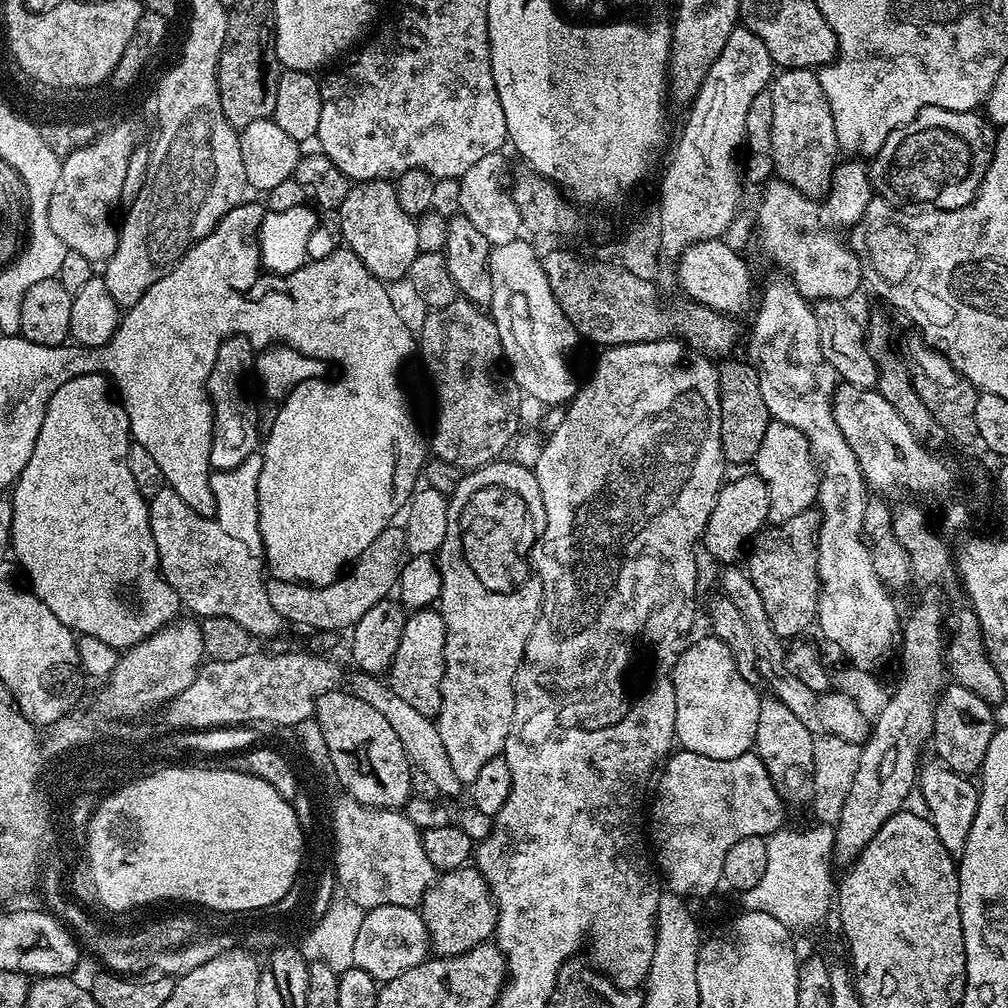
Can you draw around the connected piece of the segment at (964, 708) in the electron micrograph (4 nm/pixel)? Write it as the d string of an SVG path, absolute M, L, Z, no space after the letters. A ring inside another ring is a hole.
M959 686L945 687L936 703L934 726L932 727L931 747L936 747L939 763L952 772L961 774L979 773L986 758L986 746L998 727L998 719L993 705L984 700L974 690ZM973 772L973 773L972 773Z

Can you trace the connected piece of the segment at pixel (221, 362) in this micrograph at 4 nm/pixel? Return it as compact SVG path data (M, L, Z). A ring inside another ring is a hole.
M244 335L228 336L219 344L218 355L214 366L211 367L210 378L207 379L208 397L212 403L213 417L209 465L215 470L234 469L240 464L236 456L240 456L241 460L249 456L246 452L224 452L224 448L232 448L232 444L240 444L240 448L252 448L252 444L255 444L259 411L254 404L253 406L248 404L245 396L238 390L242 376L253 369L255 357L256 349ZM236 416L240 416L240 440L232 440L232 432L236 432L232 424L236 424ZM248 424L252 424L252 428L248 428ZM220 432L228 432L228 440L220 440ZM224 456L228 456L228 460L224 460Z

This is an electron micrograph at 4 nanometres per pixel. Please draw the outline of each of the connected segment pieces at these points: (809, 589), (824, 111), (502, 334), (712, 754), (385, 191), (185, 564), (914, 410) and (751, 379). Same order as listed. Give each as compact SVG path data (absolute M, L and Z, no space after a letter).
M815 507L807 508L784 523L761 531L751 545L746 571L762 594L766 614L775 633L785 640L802 633L815 623L820 597L820 575L817 574L817 542L822 515Z
M786 68L773 75L770 91L774 98L772 145L774 146L775 175L797 188L803 196L813 198L827 196L841 150L838 134L834 130L834 114L830 110L830 102L826 102L826 94L822 94L819 75L811 68Z
M519 238L507 244L492 247L488 259L488 273L493 283L491 302L488 313L498 329L498 336L502 339L502 346L506 366L512 380L525 396L537 398L540 402L555 408L567 405L576 393L576 381L570 370L570 356L580 337L573 328L573 323L566 318L558 300L554 298L550 284L546 281L546 274L539 251L525 240Z
M716 636L691 641L672 671L675 692L675 734L683 750L721 761L751 751L755 742L761 695L742 678L733 652Z
M362 180L351 185L349 194L338 209L340 236L343 243L378 279L391 282L403 281L408 275L414 258L421 251L418 230L413 216L402 210L398 202L396 185L390 180Z
M167 486L160 488L158 494L154 494L148 500L148 517L150 530L154 534L154 546L160 559L160 575L172 587L181 605L193 612L189 612L193 617L231 618L253 638L276 636L286 628L282 614L278 614L278 610L270 606L270 598L266 598L265 561L248 550L245 543L227 535L217 520L190 510L190 506L182 502L182 498L178 498L178 494L174 494L174 490Z
M876 312L869 320L866 320L866 339L868 353L870 358L874 358L876 367L876 383L874 385L876 391L882 394L882 398L886 398L886 402L890 402L890 406L894 406L894 410L898 410L898 414L902 414L902 418L906 418L906 426L910 426L910 430L914 430L914 434L923 444L927 444L933 450L943 449L943 444L949 443L946 430L942 430L942 426L934 418L934 414L930 414L926 402L922 402L922 398L918 398L918 390L914 390L912 385L912 375L908 373L905 357L903 360L892 349L892 324L882 313Z
M721 361L717 367L719 374L719 412L722 425L719 426L719 436L722 438L722 450L725 461L729 464L744 464L753 461L762 444L768 421L771 420L766 402L762 399L757 372L748 361Z

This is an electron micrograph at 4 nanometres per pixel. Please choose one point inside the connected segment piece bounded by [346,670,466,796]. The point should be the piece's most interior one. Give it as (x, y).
(418, 733)

